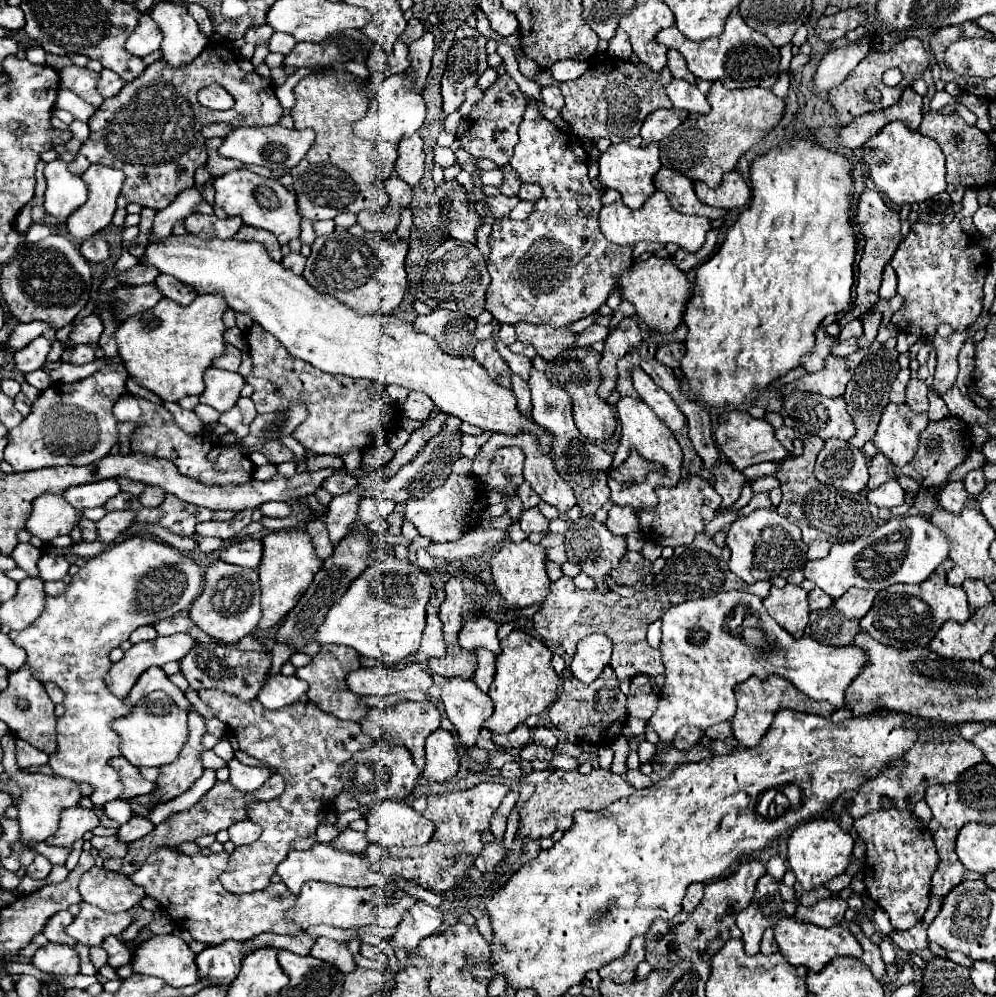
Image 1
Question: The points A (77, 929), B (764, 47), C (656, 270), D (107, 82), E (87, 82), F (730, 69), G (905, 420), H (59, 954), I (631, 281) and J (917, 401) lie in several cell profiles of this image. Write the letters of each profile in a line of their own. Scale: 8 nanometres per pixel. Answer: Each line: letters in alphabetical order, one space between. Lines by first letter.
A
B F
C I
D
E
G
H
J

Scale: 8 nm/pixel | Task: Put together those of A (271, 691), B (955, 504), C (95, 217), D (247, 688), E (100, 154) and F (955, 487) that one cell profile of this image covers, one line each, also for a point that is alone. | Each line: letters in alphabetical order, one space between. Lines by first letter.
A
B F
C
D
E

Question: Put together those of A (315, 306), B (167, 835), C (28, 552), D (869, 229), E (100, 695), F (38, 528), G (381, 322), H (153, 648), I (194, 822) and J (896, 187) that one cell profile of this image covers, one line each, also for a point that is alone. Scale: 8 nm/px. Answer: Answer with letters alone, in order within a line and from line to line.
A G
B I
C
D
E
F
H
J

